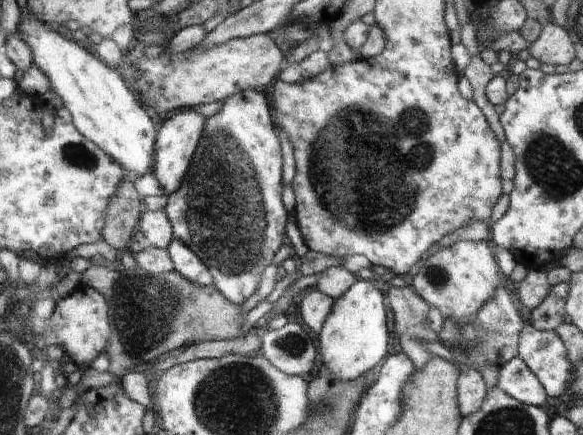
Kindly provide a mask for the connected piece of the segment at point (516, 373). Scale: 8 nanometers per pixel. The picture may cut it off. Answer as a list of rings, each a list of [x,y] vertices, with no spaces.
[[[519,356],[502,365],[496,386],[528,405],[543,407],[550,401],[543,384]]]

